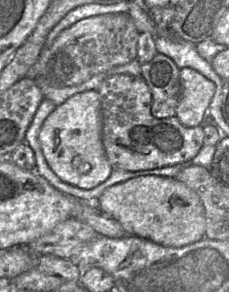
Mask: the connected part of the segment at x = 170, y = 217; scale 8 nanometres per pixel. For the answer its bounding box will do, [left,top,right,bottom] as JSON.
[95,177,206,247]

